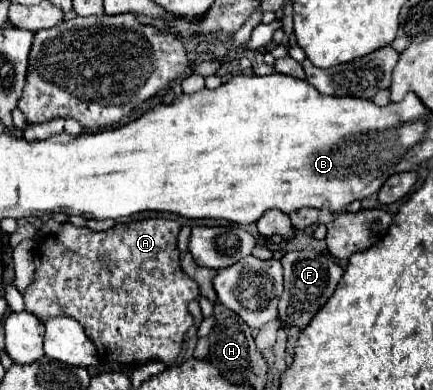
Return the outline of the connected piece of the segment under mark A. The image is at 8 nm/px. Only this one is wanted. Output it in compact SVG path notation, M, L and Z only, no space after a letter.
M163 218L115 224L107 232L93 232L87 226L77 228L65 222L57 234L45 238L33 250L35 280L23 294L25 310L41 320L47 320L49 316L75 318L95 344L99 358L105 362L141 366L159 360L165 366L171 366L181 352L185 332L195 322L187 310L187 304L199 296L197 282L179 270L179 228L181 226L175 220Z

